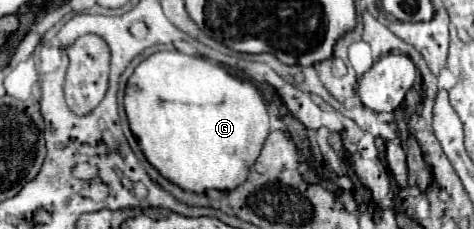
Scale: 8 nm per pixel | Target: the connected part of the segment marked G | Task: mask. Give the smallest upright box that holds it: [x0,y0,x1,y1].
[124,50,270,192]

